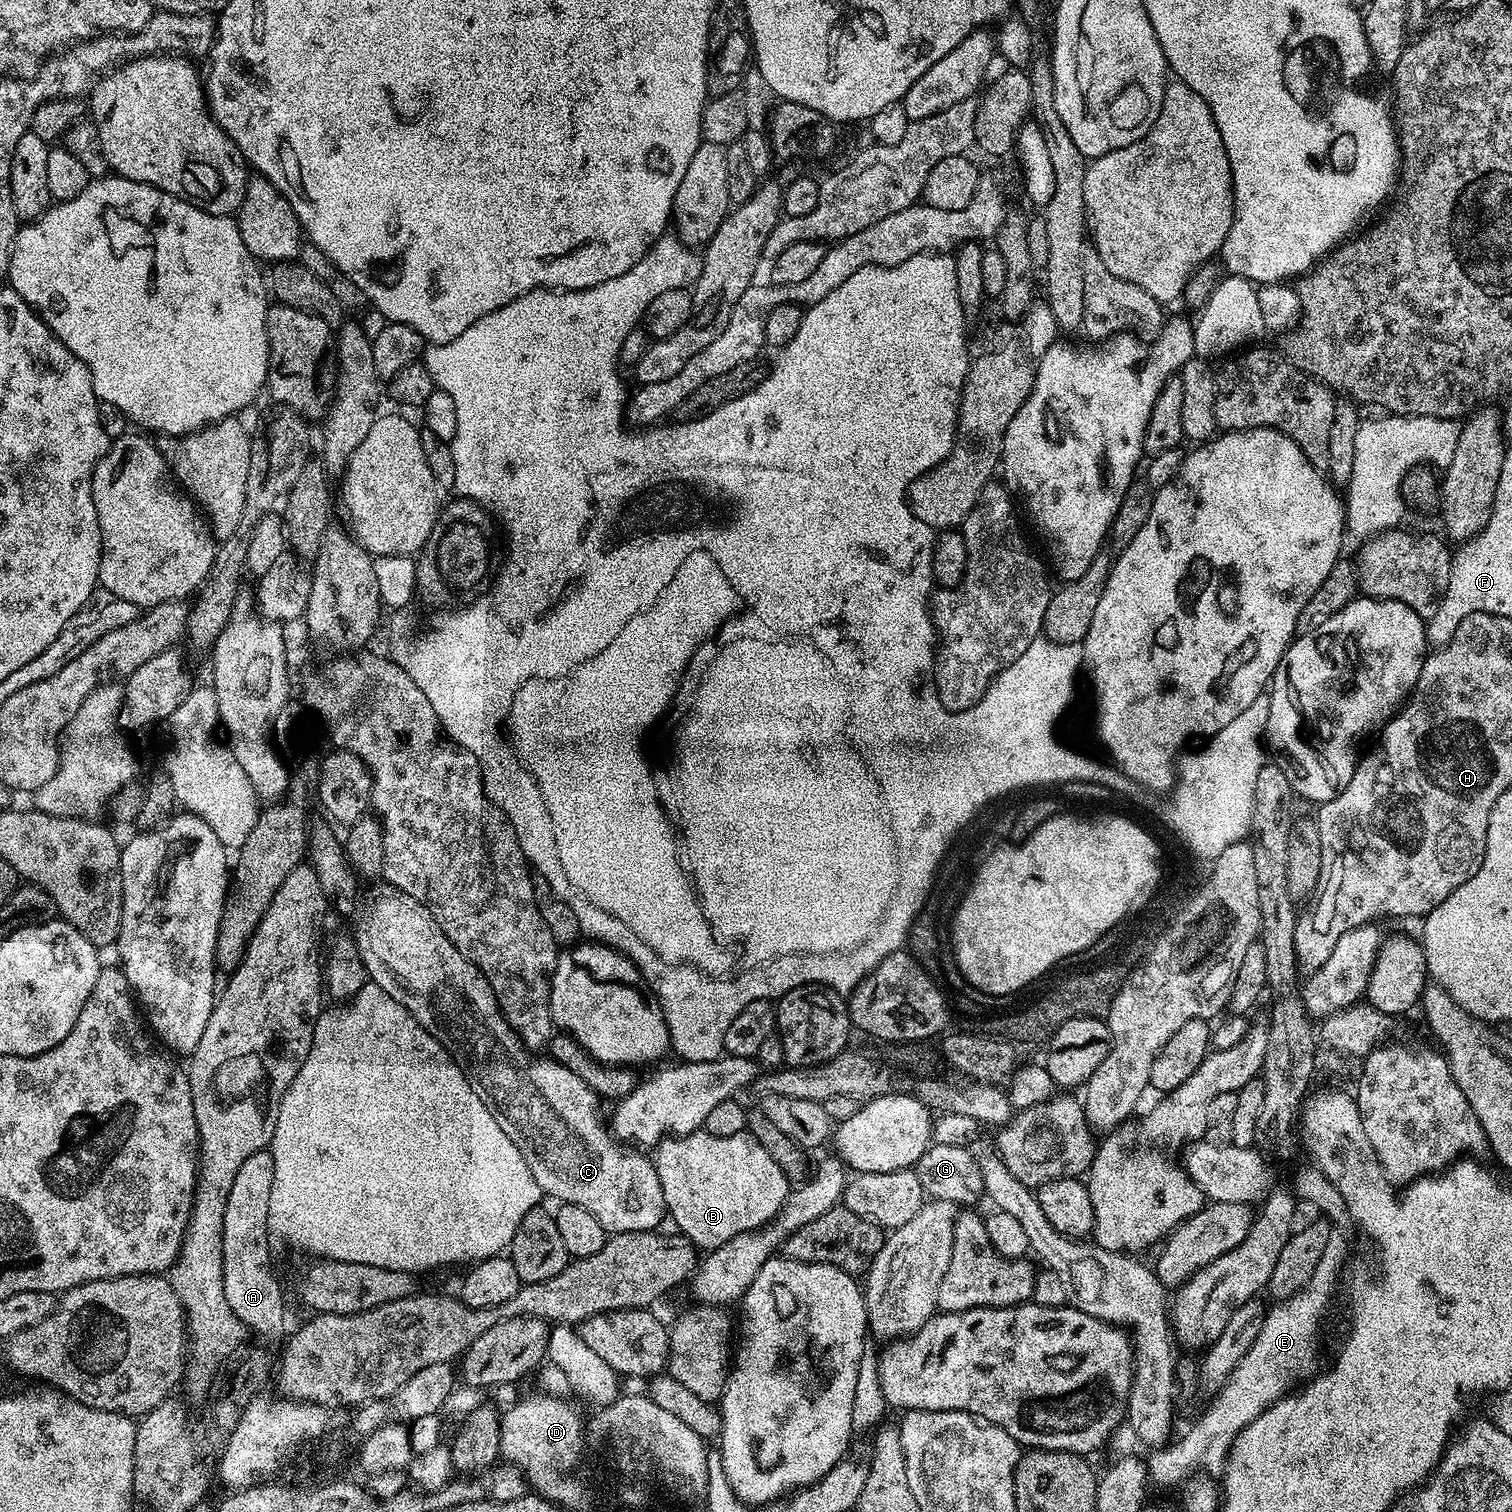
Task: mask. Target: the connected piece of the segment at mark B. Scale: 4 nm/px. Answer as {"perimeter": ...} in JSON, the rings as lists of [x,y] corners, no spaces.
{"perimeter":[[[703,1130],[690,1132],[685,1136],[669,1135],[655,1145],[654,1163],[658,1170],[658,1182],[662,1186],[667,1215],[680,1227],[677,1228],[679,1235],[700,1250],[717,1248],[738,1234],[763,1228],[776,1217],[790,1191],[790,1181],[784,1176],[778,1162],[774,1162],[765,1147],[747,1131],[730,1134],[730,1138],[718,1138]]]}

